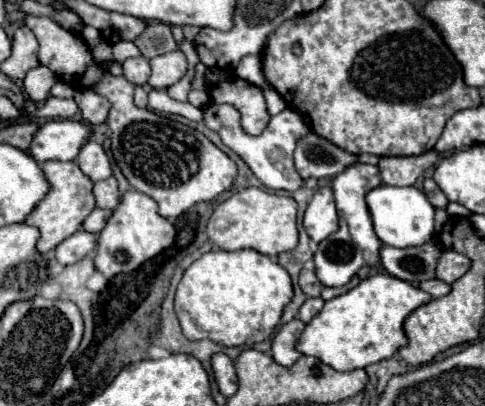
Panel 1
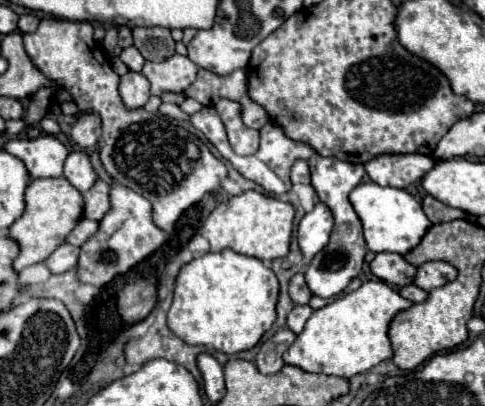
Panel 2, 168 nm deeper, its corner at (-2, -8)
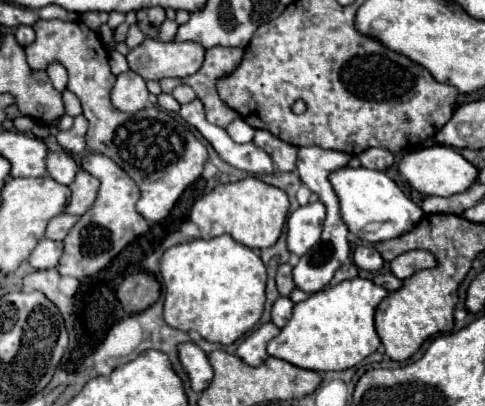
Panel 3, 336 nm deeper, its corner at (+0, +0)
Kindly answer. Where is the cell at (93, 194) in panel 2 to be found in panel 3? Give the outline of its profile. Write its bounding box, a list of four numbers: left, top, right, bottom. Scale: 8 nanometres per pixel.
[64,168,98,216]

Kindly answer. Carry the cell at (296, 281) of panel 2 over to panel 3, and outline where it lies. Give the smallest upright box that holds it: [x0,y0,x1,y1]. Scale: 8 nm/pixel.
[276,264,294,296]

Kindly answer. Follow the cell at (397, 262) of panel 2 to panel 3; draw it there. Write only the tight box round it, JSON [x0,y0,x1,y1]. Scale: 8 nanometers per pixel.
[352,246,384,272]

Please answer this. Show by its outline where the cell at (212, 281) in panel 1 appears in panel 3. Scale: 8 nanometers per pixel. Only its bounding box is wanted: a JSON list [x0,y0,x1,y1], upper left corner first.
[160,234,266,344]

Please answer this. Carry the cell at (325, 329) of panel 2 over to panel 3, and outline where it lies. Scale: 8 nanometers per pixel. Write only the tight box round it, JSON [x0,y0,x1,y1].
[268,278,386,372]

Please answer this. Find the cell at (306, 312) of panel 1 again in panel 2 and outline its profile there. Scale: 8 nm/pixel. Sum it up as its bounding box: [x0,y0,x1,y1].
[288,306,312,332]

